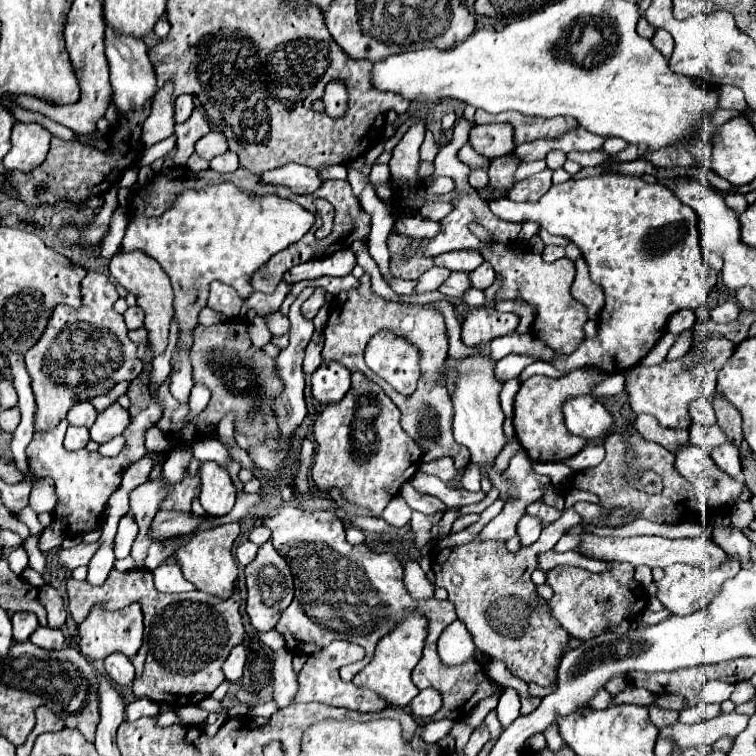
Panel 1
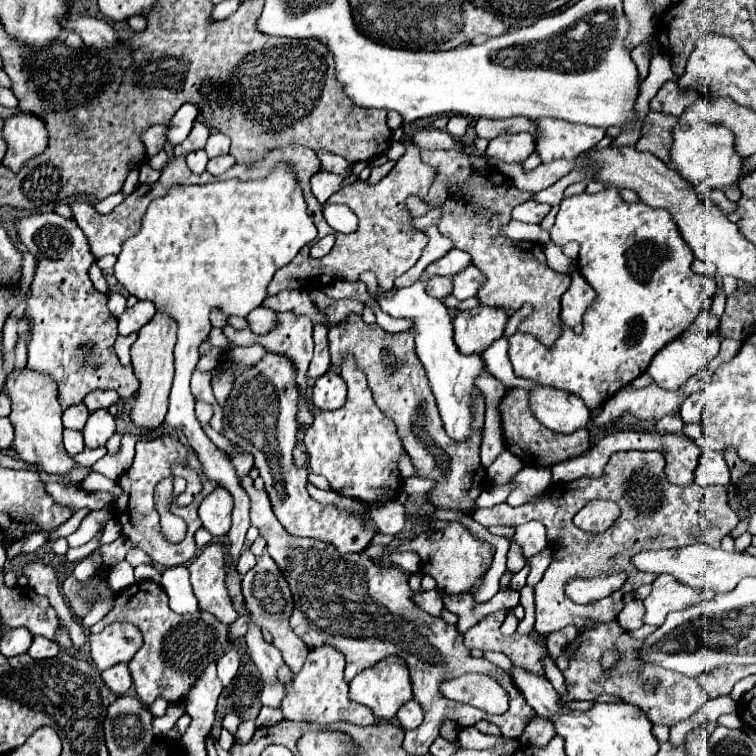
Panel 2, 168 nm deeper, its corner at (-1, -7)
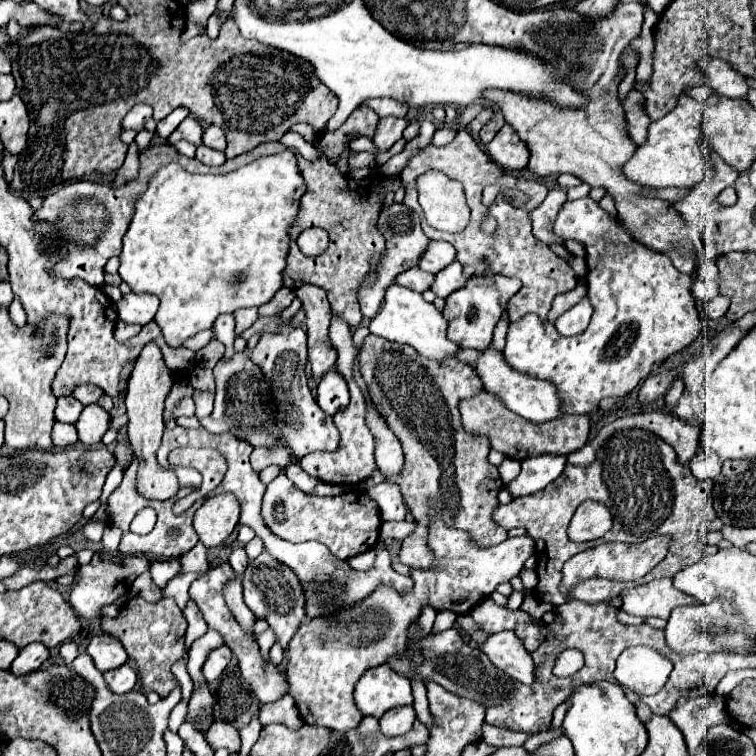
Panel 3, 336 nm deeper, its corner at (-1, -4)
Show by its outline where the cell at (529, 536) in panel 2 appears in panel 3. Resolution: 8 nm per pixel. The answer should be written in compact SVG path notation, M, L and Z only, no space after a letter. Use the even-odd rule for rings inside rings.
M439 517L429 523L427 547L435 553L437 565L431 569L411 569L413 587L409 591L399 593L393 591L393 587L381 585L363 603L341 609L325 627L323 617L303 619L287 647L289 693L295 699L303 723L333 731L355 729L363 719L353 701L355 683L367 669L383 665L391 657L403 657L407 649L407 629L419 619L425 605L431 605L435 611L449 609L457 615L467 615L471 607L487 599L497 585L517 577L525 561L535 553L535 543L529 535L509 537L493 547L479 547L469 533L445 527Z

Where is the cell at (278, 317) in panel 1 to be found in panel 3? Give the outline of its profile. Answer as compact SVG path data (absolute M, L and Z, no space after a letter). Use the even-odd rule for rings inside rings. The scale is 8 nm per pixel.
M255 307L253 309L241 309L241 311L235 311L233 317L235 317L235 337L237 337L237 335L241 335L245 329L249 329L255 323L257 309Z

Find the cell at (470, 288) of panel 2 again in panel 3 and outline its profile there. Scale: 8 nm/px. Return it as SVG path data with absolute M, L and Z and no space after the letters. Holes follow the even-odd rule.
M453 261L449 267L443 267L437 275L435 275L435 281L433 281L433 287L431 291L437 295L437 297L447 297L451 295L453 291L461 289L465 285L465 277L463 277L463 271L461 271L461 265L457 261Z

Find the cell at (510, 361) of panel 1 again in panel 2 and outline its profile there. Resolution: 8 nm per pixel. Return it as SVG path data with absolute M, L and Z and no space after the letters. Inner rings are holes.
M605 188L597 194L575 194L563 198L557 220L551 228L551 240L559 246L571 240L581 244L579 272L597 292L597 302L589 306L583 318L583 334L575 334L573 330L565 328L557 344L553 348L545 348L533 334L517 332L509 340L509 358L515 376L539 380L545 386L577 394L593 410L603 406L603 402L621 390L621 386L627 386L637 376L641 376L647 370L651 358L685 332L685 328L703 310L703 302L715 296L717 284L713 278L695 274L691 270L695 260L693 250L685 246L669 212L645 206L643 202L629 204L621 198L617 188Z

